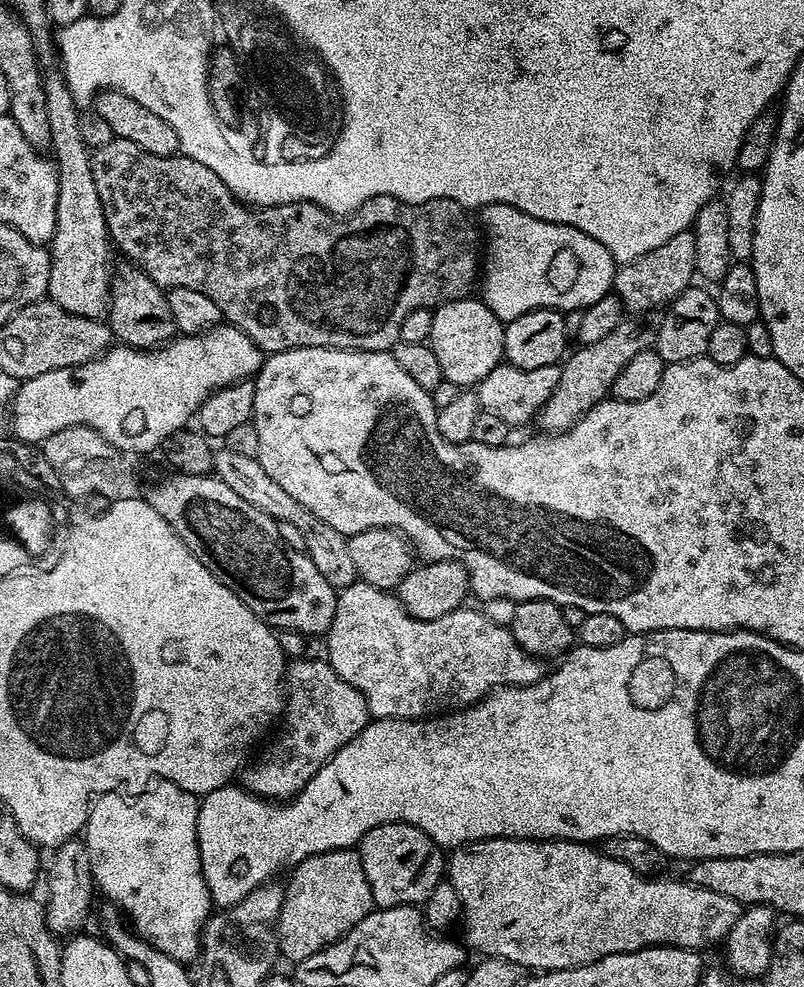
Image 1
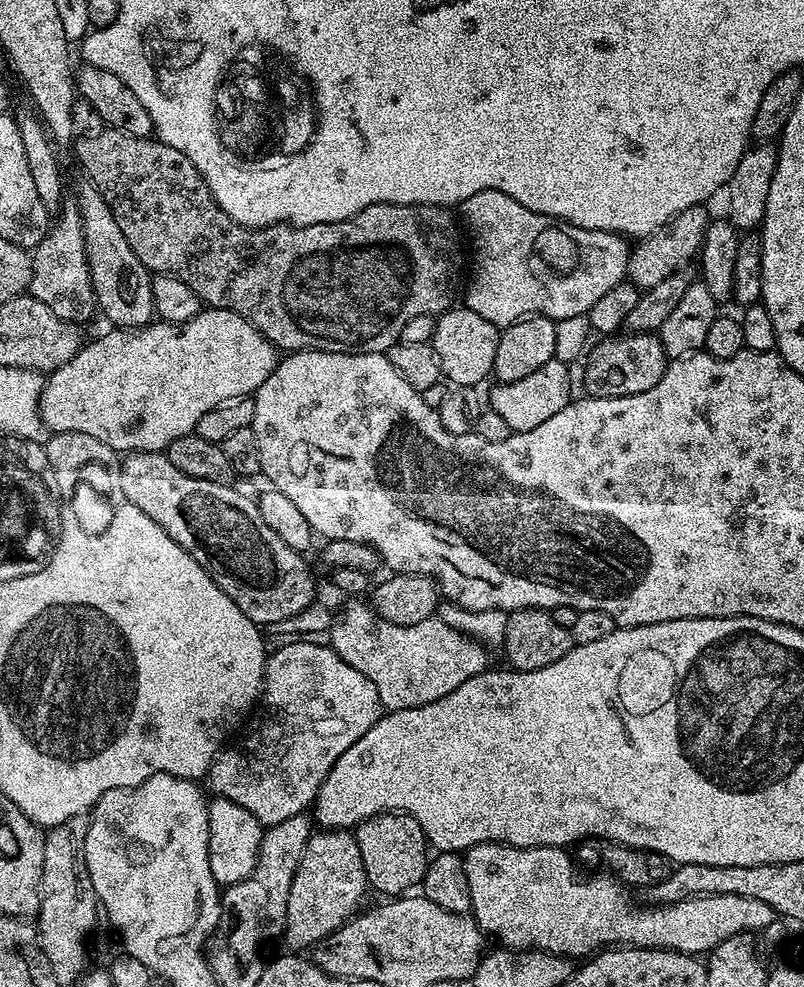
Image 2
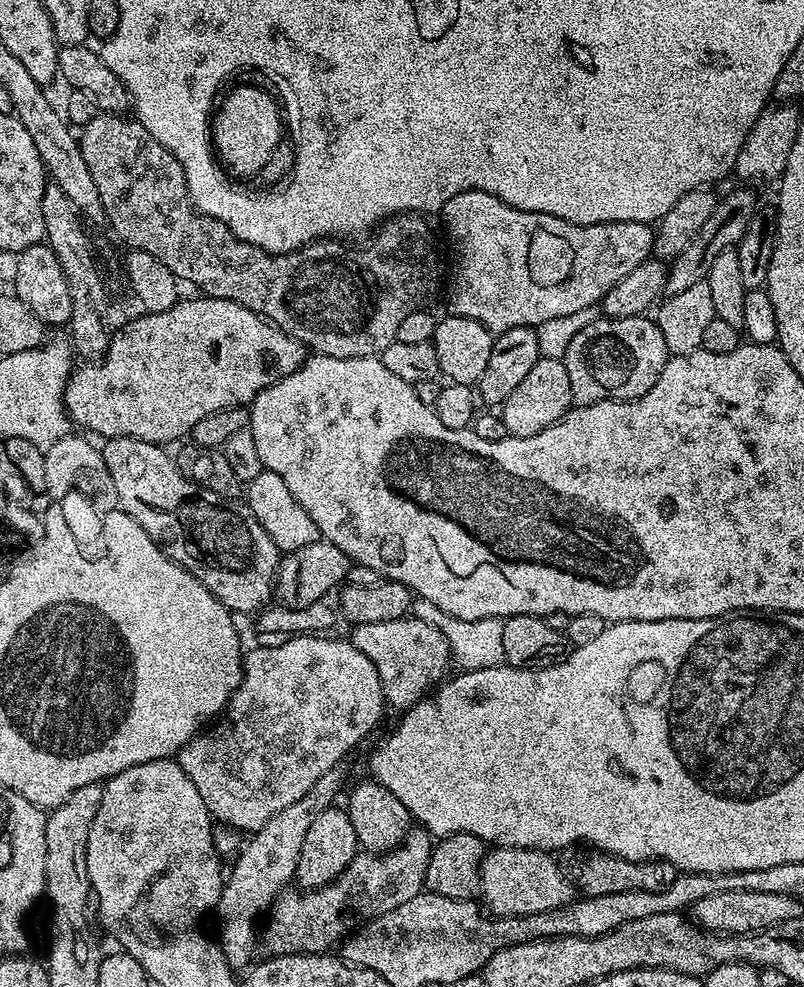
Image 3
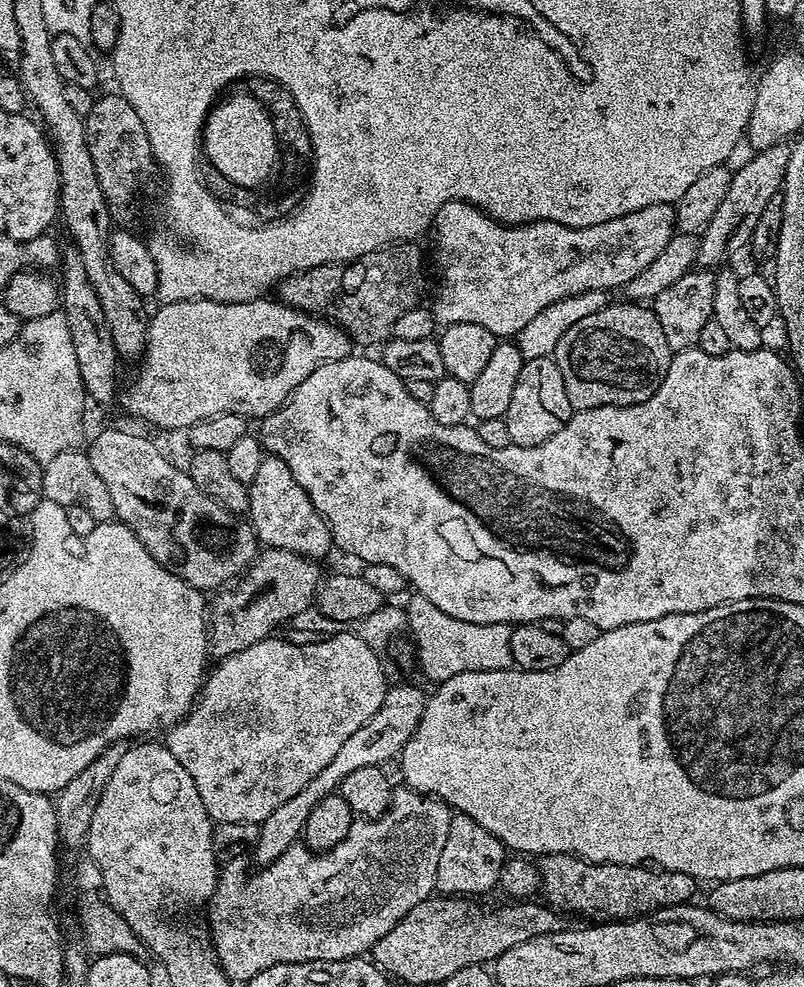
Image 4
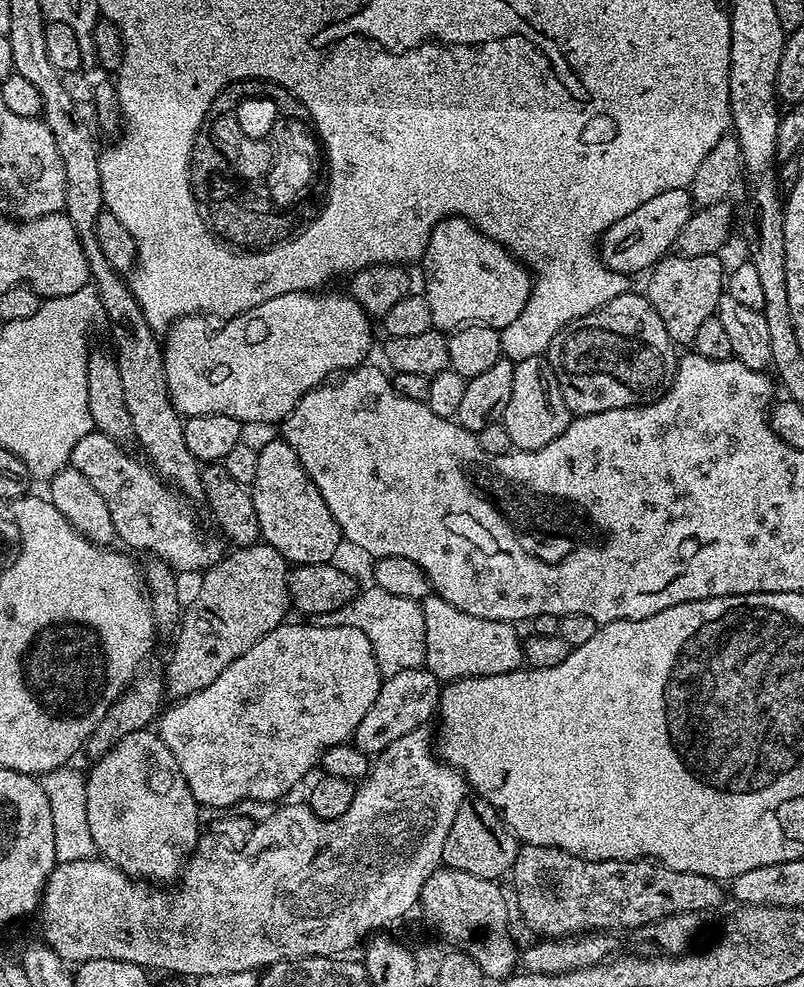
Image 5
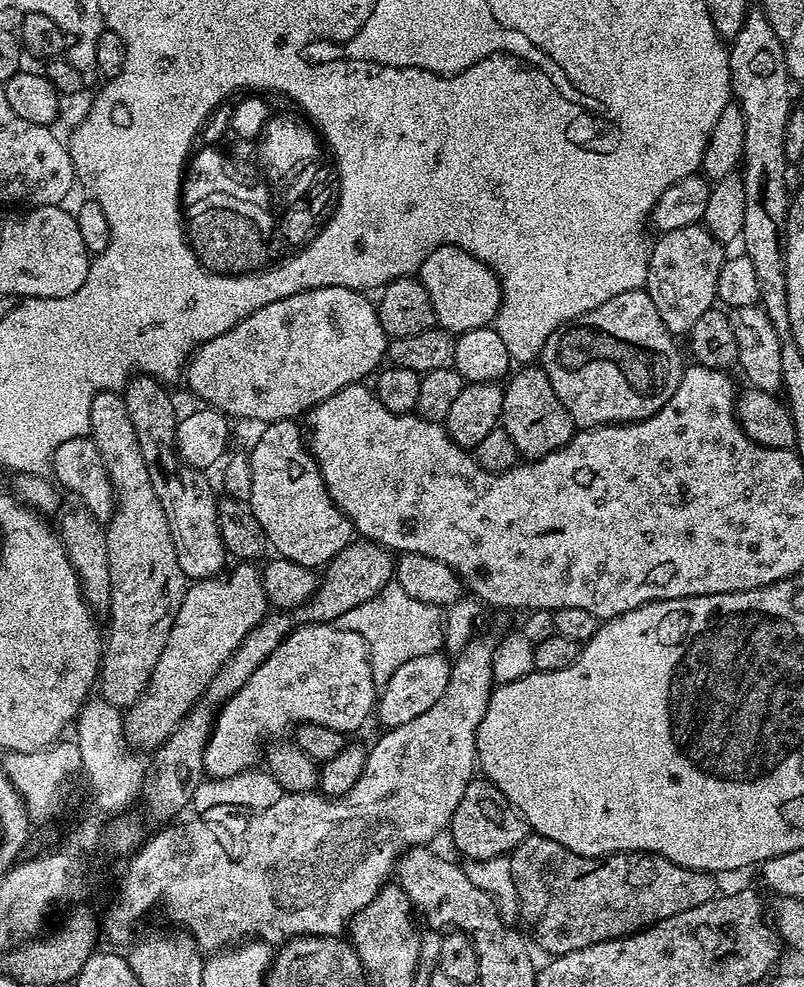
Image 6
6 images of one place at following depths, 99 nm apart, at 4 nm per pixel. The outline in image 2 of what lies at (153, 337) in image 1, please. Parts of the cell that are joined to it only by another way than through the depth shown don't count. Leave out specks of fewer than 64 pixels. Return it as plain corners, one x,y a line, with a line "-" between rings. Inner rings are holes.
83,183
76,188
74,203
82,218
84,245
99,315
104,315
109,320
109,325
117,328
142,328
153,323
156,316
153,273
140,261
138,254
130,250
130,242
126,242
126,234
122,234
114,214
110,214
106,198
102,198
102,194
92,183

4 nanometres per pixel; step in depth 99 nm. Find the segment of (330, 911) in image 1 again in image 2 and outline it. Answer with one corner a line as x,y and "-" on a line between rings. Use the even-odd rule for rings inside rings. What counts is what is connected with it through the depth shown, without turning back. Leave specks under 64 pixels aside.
316,830
306,842
306,850
302,854
302,862
298,862
298,870
294,874
294,882
290,886
290,898
286,902
286,922
283,939
288,940
289,949
311,949
332,933
337,932
344,923
361,911
360,903
364,900
364,891
369,891
368,875
362,866
362,854
358,850
355,835
348,830

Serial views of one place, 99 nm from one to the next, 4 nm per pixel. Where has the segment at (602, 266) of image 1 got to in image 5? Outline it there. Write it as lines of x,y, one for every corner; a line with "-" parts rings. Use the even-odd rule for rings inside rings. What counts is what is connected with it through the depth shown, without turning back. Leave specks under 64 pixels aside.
688,188
662,190
662,194
654,194
654,198
642,202
638,210
630,210
626,218
605,230
598,241
599,263
603,267
605,264
612,274
643,273
652,269
662,257
673,251
678,234
682,234
682,226
690,222
693,211
692,193
-
448,216
433,226
422,267
422,295
430,306
432,327
445,334
466,324
485,324
497,330
510,326
532,293
533,277
528,269
461,216

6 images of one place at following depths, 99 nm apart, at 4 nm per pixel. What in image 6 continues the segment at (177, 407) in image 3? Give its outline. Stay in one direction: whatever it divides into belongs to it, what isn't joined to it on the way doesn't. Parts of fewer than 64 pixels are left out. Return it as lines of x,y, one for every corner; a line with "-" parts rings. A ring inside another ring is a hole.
326,286
325,288
311,288
298,294
290,294
290,298
282,298
278,302
270,302
270,306
262,306
262,310
254,310
254,314
250,314
242,322
238,322
230,330
226,330
226,334
208,340
192,353
186,365
186,380
188,376
189,390
200,399
197,401
218,409
229,418
237,416
240,420
271,422
273,420
291,420
303,417
313,406
322,403
326,398
330,398
330,394
334,394
351,384
367,381
369,379
367,376
370,375
369,377
371,377
385,363
390,338
382,330
382,322
376,313
375,303
371,299
368,301
364,296
367,295
355,288

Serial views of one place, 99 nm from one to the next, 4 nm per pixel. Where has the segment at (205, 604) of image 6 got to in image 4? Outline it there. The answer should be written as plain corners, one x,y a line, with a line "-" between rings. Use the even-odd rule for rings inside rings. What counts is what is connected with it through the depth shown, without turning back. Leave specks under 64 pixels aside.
265,547
252,561
248,571
235,582
219,589
206,608
210,652
213,657
233,656
254,642
273,635
279,624
300,616
313,607
322,583
321,565
308,556
290,550

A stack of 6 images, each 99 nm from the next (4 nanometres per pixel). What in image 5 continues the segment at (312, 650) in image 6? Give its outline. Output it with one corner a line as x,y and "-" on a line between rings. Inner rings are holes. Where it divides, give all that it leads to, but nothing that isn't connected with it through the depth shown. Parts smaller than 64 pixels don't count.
319,622
292,623
282,623
266,638
258,638
210,686
179,697
158,717
158,735
174,754
190,794
205,809
232,810
243,805
243,800
284,798
279,796
286,795
312,767
315,769
325,750
355,737
358,722
366,718
366,710
378,698
382,677
370,638
362,630
354,626
322,626

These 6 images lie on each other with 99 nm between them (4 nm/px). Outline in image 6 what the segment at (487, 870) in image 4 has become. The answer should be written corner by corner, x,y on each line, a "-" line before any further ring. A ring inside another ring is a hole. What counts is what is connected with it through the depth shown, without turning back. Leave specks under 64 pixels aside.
474,778
466,786
466,794
458,802
458,810
454,810
451,832
452,844
464,858
469,861
484,860
495,856
507,857
528,837
530,824
492,781

